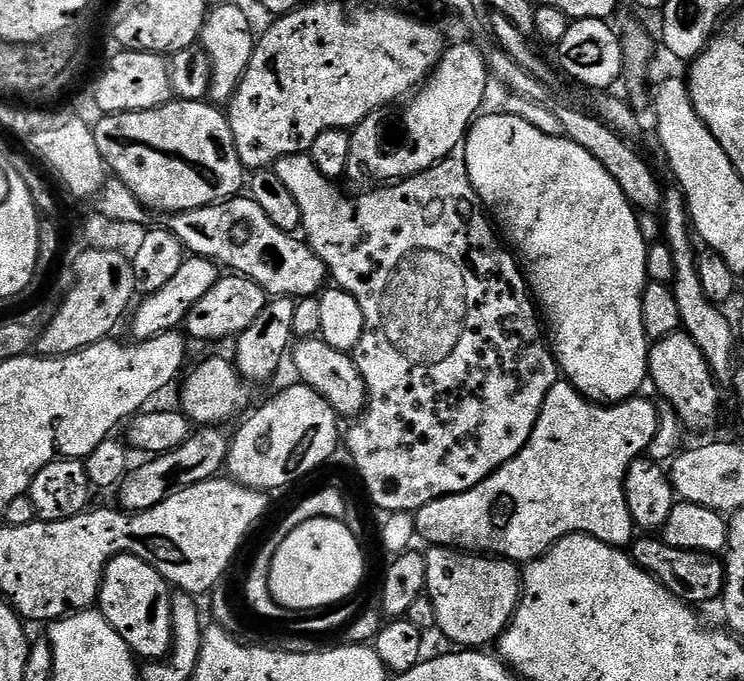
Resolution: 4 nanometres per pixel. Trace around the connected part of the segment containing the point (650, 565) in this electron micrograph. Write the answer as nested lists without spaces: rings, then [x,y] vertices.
[[[662,538],[644,539],[648,540],[637,539],[631,545],[632,561],[639,568],[651,574],[659,584],[666,586],[666,590],[670,590],[670,594],[674,594],[689,606],[708,604],[711,600],[716,602],[721,599],[724,588],[724,561],[719,555],[675,548],[667,544]]]

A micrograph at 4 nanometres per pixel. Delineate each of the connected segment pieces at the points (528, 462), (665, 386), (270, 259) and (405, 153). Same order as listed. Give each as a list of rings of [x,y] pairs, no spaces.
[[[557,382],[550,390],[550,394],[546,394],[546,398],[540,407],[540,413],[536,419],[534,430],[530,434],[530,438],[526,442],[524,449],[517,454],[513,460],[506,462],[494,474],[490,474],[478,486],[474,486],[465,492],[459,492],[453,496],[443,496],[434,502],[426,502],[426,506],[422,506],[415,512],[416,530],[419,539],[422,541],[429,540],[429,545],[437,548],[458,548],[462,552],[471,552],[473,554],[487,554],[493,558],[503,558],[513,562],[531,562],[543,556],[545,552],[549,552],[551,548],[560,540],[567,536],[572,536],[575,532],[580,532],[583,536],[593,536],[602,542],[606,542],[611,548],[621,550],[627,549],[633,543],[634,525],[632,515],[626,506],[626,494],[624,493],[624,483],[626,482],[626,470],[634,463],[635,460],[641,459],[647,453],[650,442],[654,438],[654,434],[658,434],[658,414],[656,413],[656,404],[653,401],[640,400],[641,398],[633,398],[624,400],[620,404],[605,406],[602,404],[594,404],[587,400],[573,384],[567,382]]]
[[[675,332],[649,347],[648,374],[651,383],[656,383],[657,390],[661,392],[659,395],[670,402],[685,429],[708,428],[715,422],[720,412],[720,392],[716,389],[718,381],[702,350],[698,350],[694,338],[690,338],[687,332]]]
[[[241,194],[233,199],[223,200],[221,204],[211,204],[198,210],[178,212],[169,220],[172,221],[167,221],[168,231],[174,233],[184,243],[185,249],[192,256],[202,256],[205,260],[214,260],[217,265],[245,276],[248,280],[253,280],[258,286],[264,288],[269,297],[303,298],[316,296],[325,287],[324,280],[329,279],[328,269],[318,258],[318,254],[314,254],[310,245],[303,239],[296,240],[298,238],[295,235],[283,232],[272,225],[258,202],[247,195]]]
[[[456,44],[453,48],[451,45],[431,79],[407,101],[409,104],[404,112],[404,132],[408,135],[408,141],[393,156],[388,156],[384,149],[379,115],[370,115],[351,129],[347,179],[356,184],[364,184],[360,186],[387,186],[408,180],[449,159],[455,153],[452,151],[455,148],[457,151],[463,145],[468,129],[481,115],[480,107],[488,92],[488,80],[490,81],[490,69],[487,55],[483,51],[480,53],[472,44]]]

